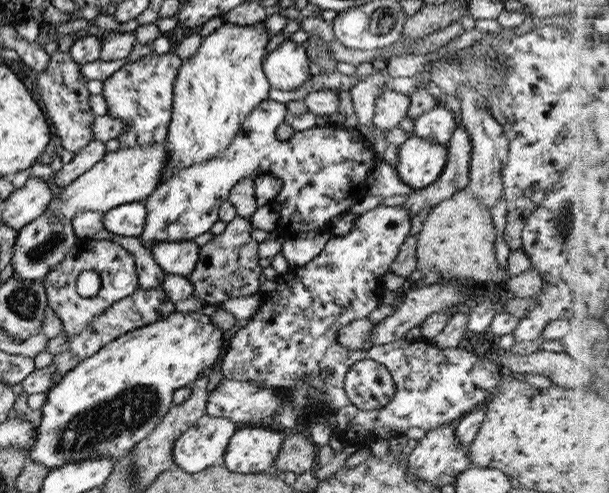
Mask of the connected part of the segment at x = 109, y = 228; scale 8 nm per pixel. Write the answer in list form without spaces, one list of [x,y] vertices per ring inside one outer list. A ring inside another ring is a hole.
[[[142,200],[128,202],[108,210],[101,219],[96,218],[96,220],[101,221],[102,228],[106,232],[112,233],[115,237],[136,237],[142,232],[144,222],[146,222],[146,209]]]

